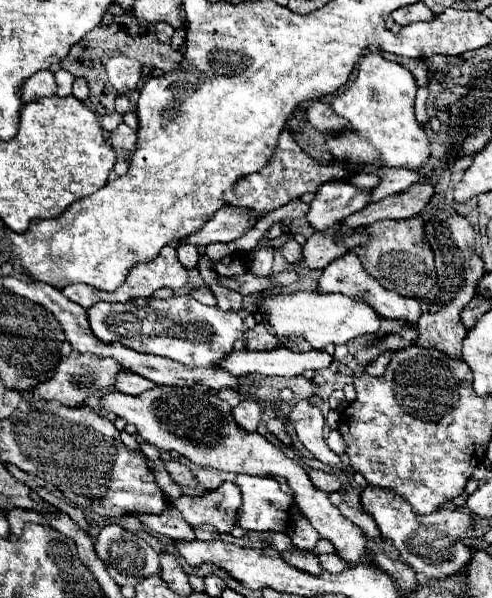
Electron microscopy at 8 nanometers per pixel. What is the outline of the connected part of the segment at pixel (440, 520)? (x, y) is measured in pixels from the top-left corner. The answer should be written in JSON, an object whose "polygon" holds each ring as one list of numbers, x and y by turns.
{"polygon":[[371,486,363,490,361,504,363,510,375,518,383,538,393,540,401,558,409,562,409,566,415,572,421,574,427,572,427,578,437,580,449,578,457,574,461,568,465,568,467,560,471,560,471,548,463,546,461,542,461,538,471,536,471,532,475,530,471,514,463,514,459,510,435,510,429,516,415,516,411,512,411,506,401,496,395,496,395,492,387,488,371,488]]}

